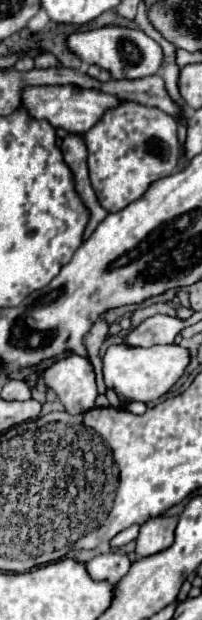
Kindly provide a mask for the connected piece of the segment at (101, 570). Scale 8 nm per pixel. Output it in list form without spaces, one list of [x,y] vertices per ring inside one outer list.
[[[106,552],[96,556],[86,564],[88,574],[94,580],[108,580],[110,584],[118,584],[130,570],[130,560],[120,552]]]

